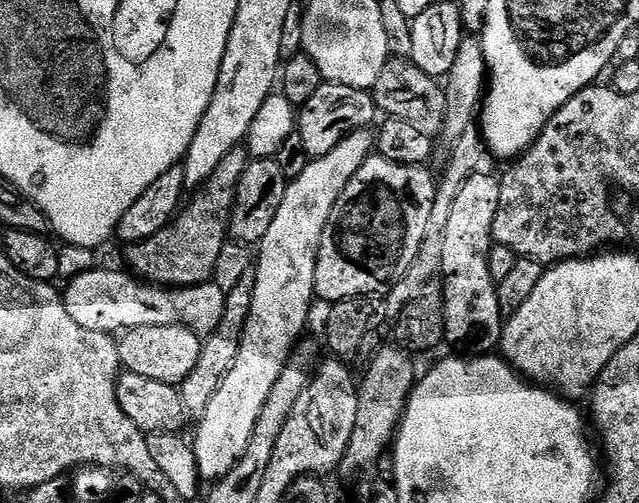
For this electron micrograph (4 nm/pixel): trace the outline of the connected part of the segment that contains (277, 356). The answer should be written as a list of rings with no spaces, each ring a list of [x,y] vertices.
[[[370,129],[358,130],[345,136],[345,140],[341,140],[341,144],[333,148],[333,152],[325,152],[325,156],[313,158],[305,168],[305,172],[301,172],[301,176],[288,181],[285,200],[281,200],[281,208],[277,211],[273,225],[269,227],[269,232],[265,232],[262,242],[257,247],[257,265],[253,270],[255,275],[253,304],[249,312],[249,320],[245,324],[241,348],[237,352],[237,364],[229,368],[221,388],[217,388],[217,396],[213,396],[209,408],[205,408],[203,417],[198,419],[196,425],[199,427],[195,430],[193,447],[200,479],[218,480],[225,477],[249,448],[253,428],[257,428],[257,420],[261,416],[261,408],[265,408],[265,400],[269,400],[269,392],[273,392],[273,384],[277,384],[277,376],[281,376],[285,364],[300,341],[299,333],[307,326],[307,317],[311,314],[311,302],[313,303],[315,298],[315,265],[325,224],[341,192],[345,192],[349,180],[357,176],[357,168],[361,168],[361,164],[365,164],[365,160],[372,157],[376,150],[376,135]]]

